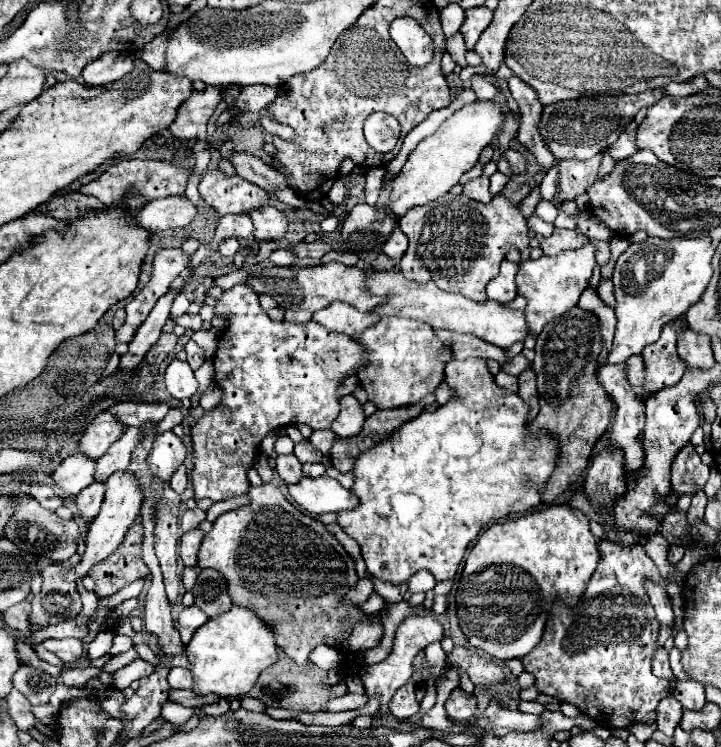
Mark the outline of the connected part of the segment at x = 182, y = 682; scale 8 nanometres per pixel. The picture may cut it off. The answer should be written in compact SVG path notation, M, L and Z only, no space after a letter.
M172 668L168 674L168 684L170 688L188 688L188 690L194 688L192 674L186 668Z

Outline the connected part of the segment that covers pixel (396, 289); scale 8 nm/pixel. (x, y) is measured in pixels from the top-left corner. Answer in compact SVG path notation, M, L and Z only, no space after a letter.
M370 272L368 274L368 288L372 294L386 294L388 302L380 304L374 308L380 316L402 316L402 318L416 318L420 322L430 324L434 330L446 328L452 332L464 332L464 334L474 334L482 338L484 342L490 342L500 348L508 348L516 342L524 342L526 336L534 336L528 332L524 312L522 310L512 310L506 304L500 304L496 300L484 300L476 302L470 300L462 294L446 292L436 288L436 284L416 284L412 280L406 280L400 272Z

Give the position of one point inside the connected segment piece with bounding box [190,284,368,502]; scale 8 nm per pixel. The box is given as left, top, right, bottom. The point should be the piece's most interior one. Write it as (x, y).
(273, 374)

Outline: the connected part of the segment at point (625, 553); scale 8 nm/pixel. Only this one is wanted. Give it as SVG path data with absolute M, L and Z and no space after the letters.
M602 540L598 544L600 562L594 572L594 576L588 582L586 592L582 594L580 602L574 608L566 608L562 604L554 606L552 612L558 612L558 618L552 620L544 630L544 636L536 648L528 656L522 658L524 670L530 672L536 678L536 688L542 694L560 698L564 702L570 702L580 708L586 716L596 720L602 728L624 728L638 720L642 722L654 722L656 720L656 706L662 698L668 696L668 680L656 678L650 670L650 658L654 650L658 648L656 636L658 636L658 620L654 616L654 608L648 600L648 594L644 592L644 584L652 580L654 584L660 584L662 588L672 584L684 586L684 574L678 570L676 564L670 564L668 576L662 576L656 562L646 554L644 544L612 544L608 540Z

